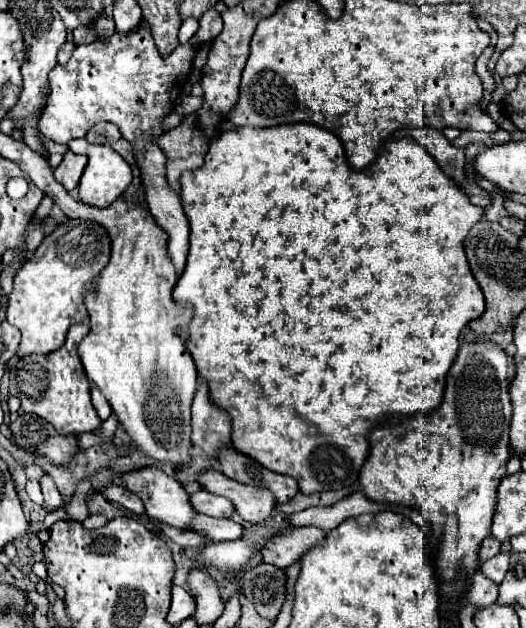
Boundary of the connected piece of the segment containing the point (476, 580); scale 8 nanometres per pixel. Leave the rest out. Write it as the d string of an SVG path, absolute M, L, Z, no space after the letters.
M479 571L471 577L471 589L467 593L465 603L475 603L477 607L485 607L497 601L499 595L499 585L493 581L487 581Z

